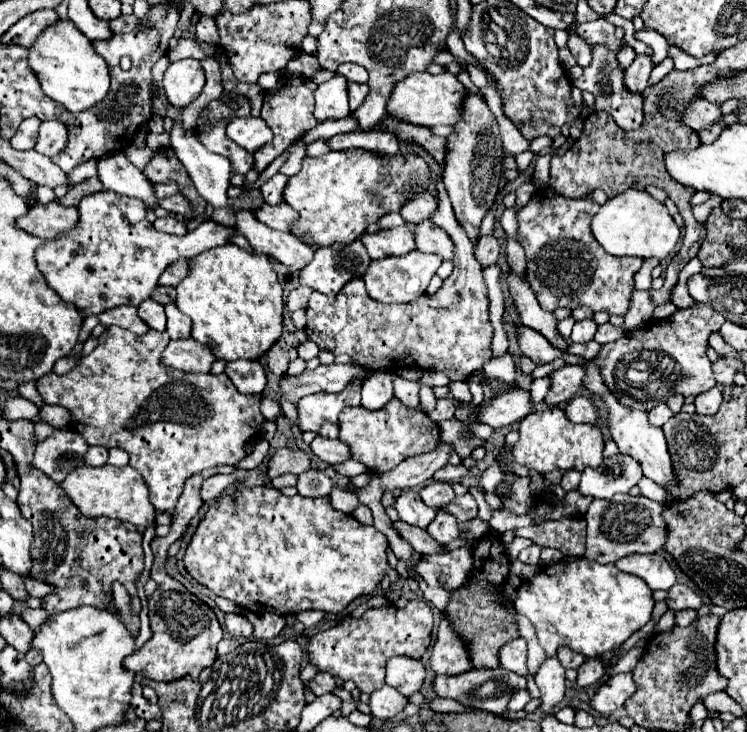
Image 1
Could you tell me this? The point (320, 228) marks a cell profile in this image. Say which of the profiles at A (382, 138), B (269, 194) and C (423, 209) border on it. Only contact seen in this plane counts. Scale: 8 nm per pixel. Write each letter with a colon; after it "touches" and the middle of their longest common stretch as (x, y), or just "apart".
A: touches (367, 151)
B: touches (283, 189)
C: touches (408, 198)

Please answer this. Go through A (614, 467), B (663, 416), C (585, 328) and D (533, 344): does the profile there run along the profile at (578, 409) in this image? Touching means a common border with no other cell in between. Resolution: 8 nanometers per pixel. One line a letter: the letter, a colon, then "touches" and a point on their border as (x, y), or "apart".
A: apart
B: apart
C: apart
D: apart

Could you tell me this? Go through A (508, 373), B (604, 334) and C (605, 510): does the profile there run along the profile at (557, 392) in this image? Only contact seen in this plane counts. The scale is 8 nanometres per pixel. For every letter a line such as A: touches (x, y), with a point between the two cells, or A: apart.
A: apart
B: apart
C: apart

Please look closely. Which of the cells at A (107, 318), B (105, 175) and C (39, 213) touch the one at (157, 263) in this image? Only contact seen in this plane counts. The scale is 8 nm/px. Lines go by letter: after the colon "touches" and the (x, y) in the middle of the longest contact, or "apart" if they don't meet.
A: touches (118, 306)
B: touches (127, 195)
C: touches (66, 229)

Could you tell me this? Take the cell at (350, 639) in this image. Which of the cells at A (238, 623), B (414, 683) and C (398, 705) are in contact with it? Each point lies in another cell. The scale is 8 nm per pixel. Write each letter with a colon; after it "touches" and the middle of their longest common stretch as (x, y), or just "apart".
A: apart
B: touches (395, 656)
C: touches (376, 689)

